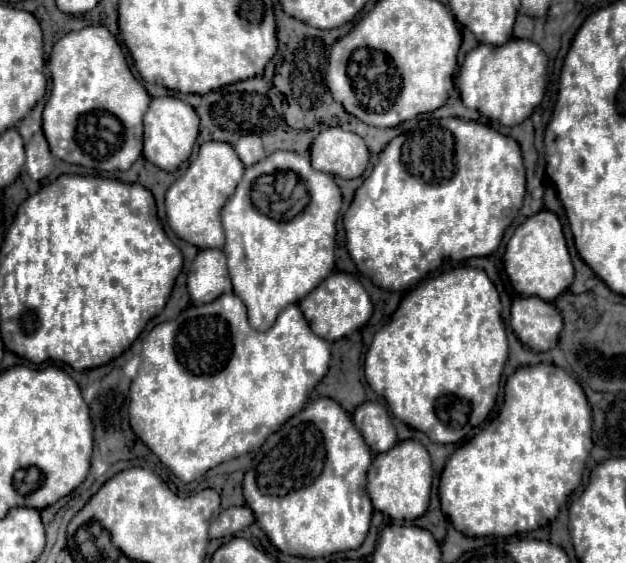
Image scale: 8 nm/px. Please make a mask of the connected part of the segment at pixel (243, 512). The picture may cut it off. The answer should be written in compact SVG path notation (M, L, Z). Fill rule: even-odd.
M230 506L210 522L210 538L222 538L234 534L238 530L244 530L252 522L254 514L250 512L248 506Z

